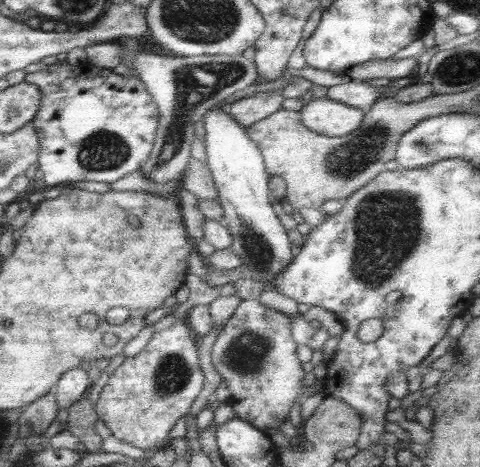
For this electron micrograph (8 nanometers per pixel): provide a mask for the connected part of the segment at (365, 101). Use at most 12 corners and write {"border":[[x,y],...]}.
{"border":[[366,81],[328,87],[326,97],[366,112],[379,87]]}

